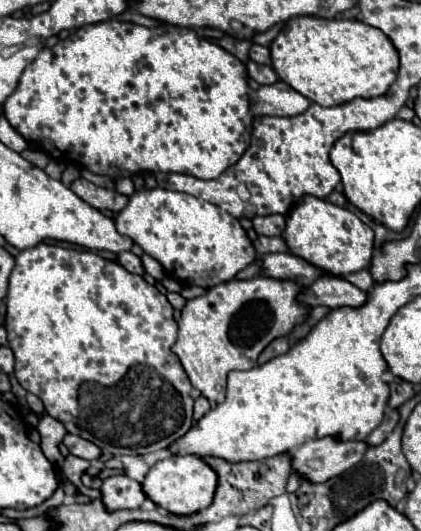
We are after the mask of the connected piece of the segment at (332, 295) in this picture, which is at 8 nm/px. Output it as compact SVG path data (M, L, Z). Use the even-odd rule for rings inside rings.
M322 276L312 286L304 288L298 300L308 306L326 306L330 310L336 310L340 306L360 308L364 306L364 302L368 302L368 292L356 288L342 278Z

